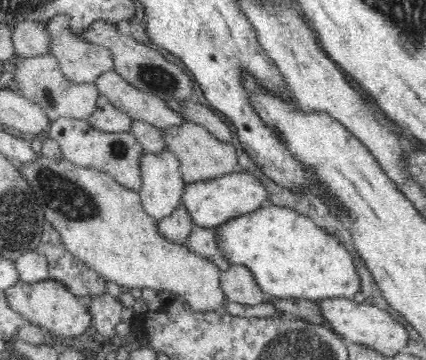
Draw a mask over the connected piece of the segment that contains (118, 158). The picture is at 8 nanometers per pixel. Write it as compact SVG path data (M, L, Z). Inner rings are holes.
M57 118L50 122L46 134L57 142L56 146L64 159L77 165L96 167L129 190L138 191L141 187L139 158L145 151L130 132L102 132L94 128L87 119Z

